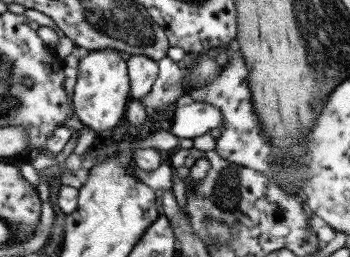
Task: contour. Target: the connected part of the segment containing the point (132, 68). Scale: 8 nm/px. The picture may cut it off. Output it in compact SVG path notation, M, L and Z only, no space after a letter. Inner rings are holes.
M132 55L126 62L130 78L131 99L141 99L151 92L158 78L157 61L149 56Z

